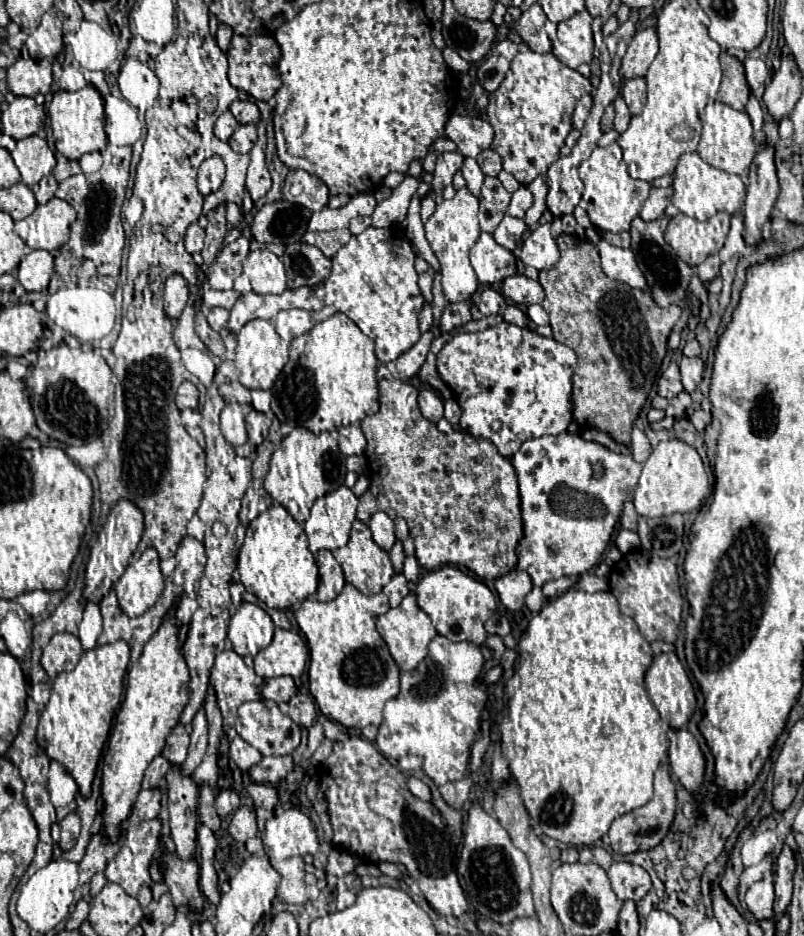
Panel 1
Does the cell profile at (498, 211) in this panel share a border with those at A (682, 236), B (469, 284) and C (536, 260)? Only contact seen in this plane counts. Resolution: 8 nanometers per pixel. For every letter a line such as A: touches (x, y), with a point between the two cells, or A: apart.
A: apart
B: touches (478, 215)
C: apart

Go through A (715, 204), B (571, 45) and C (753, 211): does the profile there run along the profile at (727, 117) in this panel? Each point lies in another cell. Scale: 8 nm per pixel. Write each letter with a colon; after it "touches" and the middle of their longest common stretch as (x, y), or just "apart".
A: touches (719, 168)
B: apart
C: touches (750, 164)

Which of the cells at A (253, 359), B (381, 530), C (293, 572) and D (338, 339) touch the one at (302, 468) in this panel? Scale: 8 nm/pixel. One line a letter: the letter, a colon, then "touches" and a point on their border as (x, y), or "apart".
A: apart
B: apart
C: touches (288, 512)
D: touches (311, 431)

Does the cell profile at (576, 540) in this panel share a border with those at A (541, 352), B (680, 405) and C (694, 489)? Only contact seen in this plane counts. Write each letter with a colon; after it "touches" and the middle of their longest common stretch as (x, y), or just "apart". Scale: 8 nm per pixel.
A: touches (534, 438)
B: apart
C: touches (637, 481)

